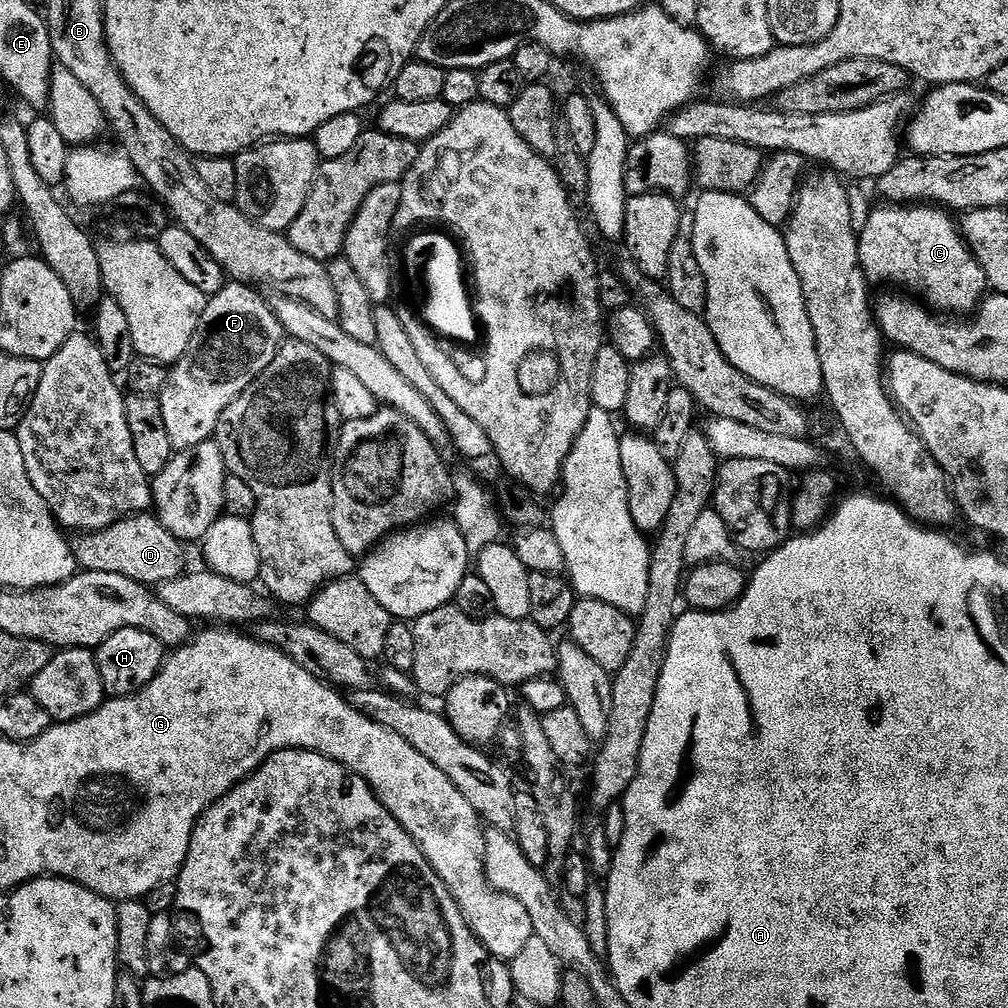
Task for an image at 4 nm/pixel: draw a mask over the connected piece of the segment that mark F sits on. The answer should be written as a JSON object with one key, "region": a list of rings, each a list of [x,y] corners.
{"region":[[[243,282],[225,283],[224,289],[209,299],[206,310],[200,315],[198,330],[194,330],[194,338],[190,338],[186,354],[182,354],[182,358],[171,365],[166,386],[162,386],[158,399],[173,449],[193,448],[204,440],[213,439],[226,406],[230,406],[230,402],[234,402],[234,398],[238,398],[238,394],[242,394],[242,390],[253,384],[262,370],[274,362],[274,354],[286,339],[284,327],[272,313],[271,303],[256,292],[259,291],[255,287]]]}

